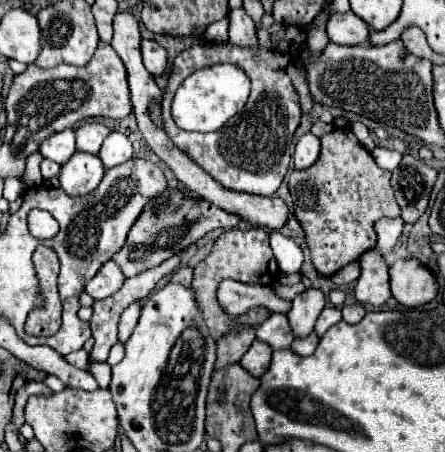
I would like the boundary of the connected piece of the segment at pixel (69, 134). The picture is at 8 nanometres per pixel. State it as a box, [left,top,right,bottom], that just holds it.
[39,129,75,165]

